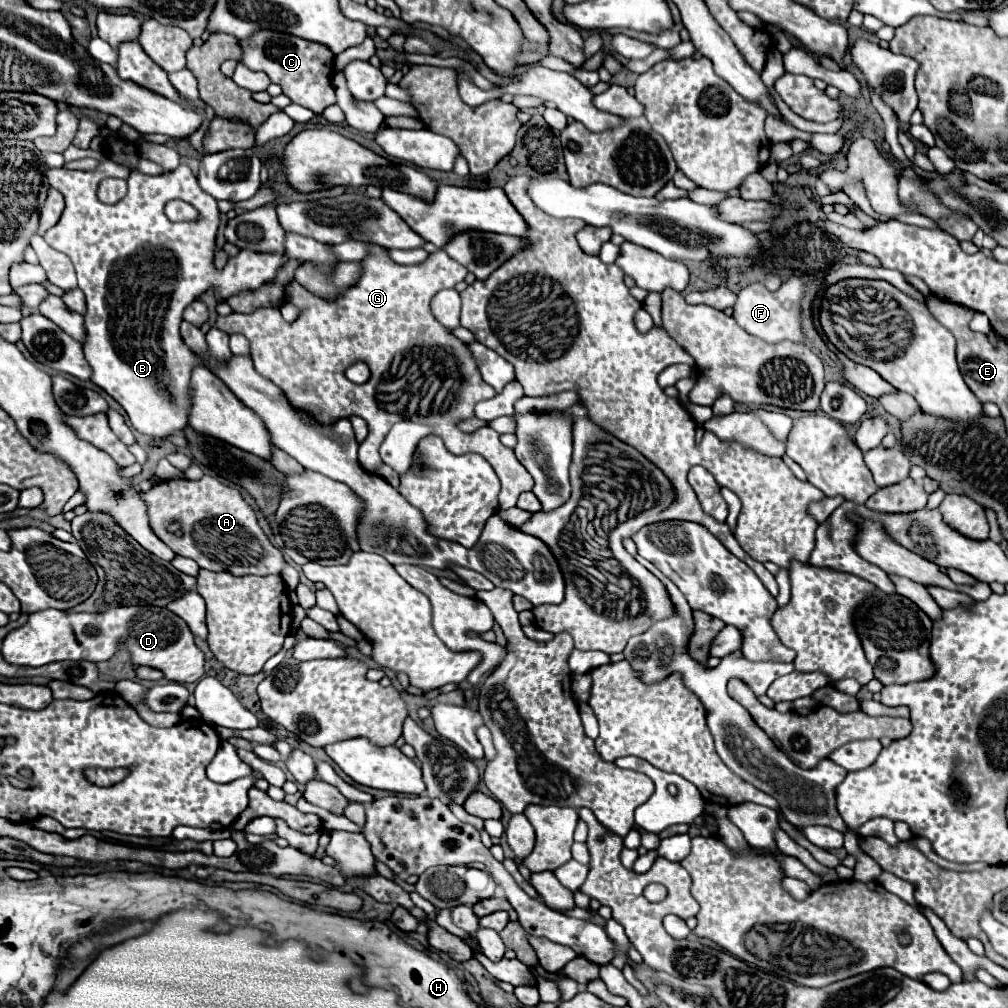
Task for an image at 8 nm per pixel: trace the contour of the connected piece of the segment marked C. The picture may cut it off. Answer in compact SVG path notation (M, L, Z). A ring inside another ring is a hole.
M259 30L247 40L241 40L243 46L243 64L251 70L265 72L271 82L279 84L283 88L283 94L291 98L291 102L301 104L315 114L321 114L325 106L333 104L337 100L335 88L333 88L333 52L325 48L323 44L307 42L303 38L295 38L291 34L281 34L273 30Z

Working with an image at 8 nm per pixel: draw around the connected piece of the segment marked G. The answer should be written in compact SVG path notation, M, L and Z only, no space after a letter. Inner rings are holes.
M365 242L369 248L369 256L361 260L361 274L353 286L347 290L339 292L335 300L323 300L315 294L311 294L307 288L303 288L297 280L291 280L285 288L285 300L291 302L299 310L299 318L293 324L287 324L281 318L281 312L277 308L259 308L251 314L237 314L233 312L231 316L217 318L217 328L227 332L227 334L243 334L247 336L251 344L251 358L255 364L255 370L283 388L283 392L289 396L289 402L295 408L305 408L305 412L311 412L319 416L323 422L333 422L335 418L351 416L357 414L361 416L367 426L369 434L361 442L361 466L367 472L375 472L383 460L379 456L379 446L385 440L387 432L395 422L401 420L411 420L417 424L425 424L433 428L433 434L443 438L445 448L451 454L467 454L467 452L477 452L481 454L497 472L501 484L498 496L500 510L507 510L516 506L517 498L521 492L531 491L534 481L527 470L521 466L521 462L515 458L515 452L511 448L505 448L499 442L499 434L493 428L477 428L475 432L463 432L459 428L461 420L469 420L475 416L473 408L477 402L493 398L497 392L495 388L489 388L485 380L481 380L481 374L477 372L477 364L473 364L473 356L469 356L469 348L465 348L465 342L453 336L449 330L441 326L441 322L435 320L435 316L429 310L431 298L443 290L443 288L453 288L457 282L461 282L467 274L463 265L457 264L451 256L447 256L445 250L437 250L429 254L429 258L421 264L415 266L397 266L397 262L389 260L387 248L381 248L373 242ZM363 360L369 370L371 378L365 384L353 384L345 378L345 370L349 364Z

